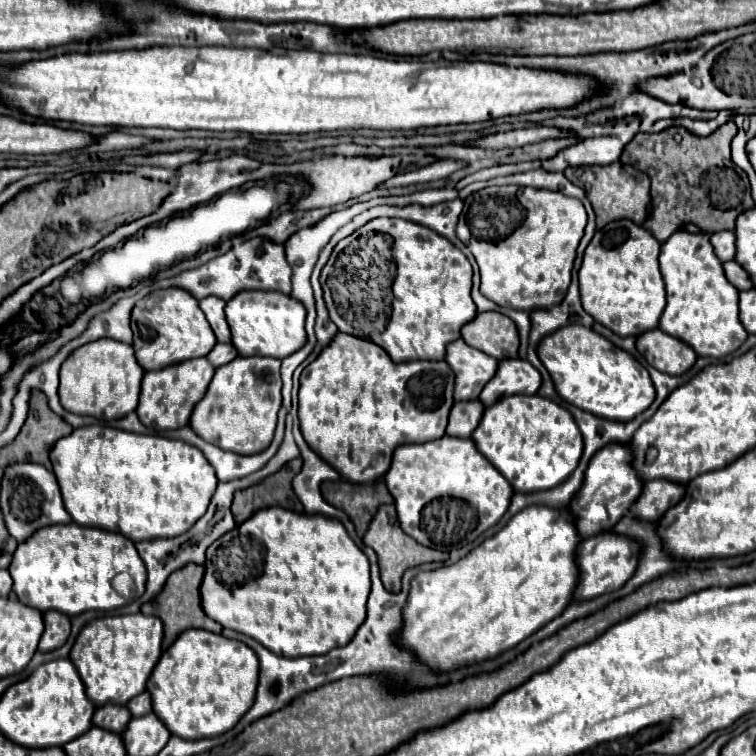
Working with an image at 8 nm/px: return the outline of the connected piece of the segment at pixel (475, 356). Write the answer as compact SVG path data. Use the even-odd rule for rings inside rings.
M456 339L448 345L444 361L456 373L454 401L472 401L478 399L482 387L494 377L498 361L470 345L464 339Z

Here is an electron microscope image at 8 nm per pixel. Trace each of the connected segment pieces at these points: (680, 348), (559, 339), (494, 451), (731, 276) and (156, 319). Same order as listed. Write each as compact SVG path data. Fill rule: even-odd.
M660 329L642 333L636 339L636 347L640 355L662 373L682 375L696 361L696 353L690 345L686 345L684 341L676 341L676 337L670 337Z
M566 325L544 337L538 345L538 357L548 369L558 395L588 413L616 421L630 421L656 397L644 365L588 327Z
M512 395L486 407L472 439L516 493L546 491L560 485L572 475L582 455L582 435L574 417L564 407L540 395Z
M728 261L724 263L724 273L726 273L726 279L738 289L738 291L748 291L752 289L752 281L748 277L748 273L744 269L740 269L740 265L736 261Z
M164 289L158 291L150 307L132 309L132 331L134 331L134 351L140 367L144 371L162 369L192 357L208 355L212 345L216 345L216 335L208 325L208 319L198 307L198 301L186 289Z

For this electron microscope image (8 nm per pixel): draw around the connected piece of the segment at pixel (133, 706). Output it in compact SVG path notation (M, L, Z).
M144 691L144 693L136 695L136 697L132 697L132 701L128 701L126 707L130 709L130 713L132 713L134 717L140 717L140 715L150 713L150 711L152 711L152 705L150 705L150 693Z

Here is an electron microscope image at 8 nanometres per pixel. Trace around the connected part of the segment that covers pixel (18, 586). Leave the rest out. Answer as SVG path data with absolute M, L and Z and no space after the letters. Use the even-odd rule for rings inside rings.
M76 523L50 525L38 529L30 539L20 543L14 551L14 559L8 567L14 579L14 595L40 611L56 609L70 617L84 611L108 611L128 603L112 587L112 579L118 573L130 573L134 579L134 599L144 593L146 573L144 561L134 547L134 541L96 527L82 527Z

